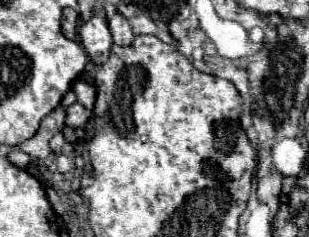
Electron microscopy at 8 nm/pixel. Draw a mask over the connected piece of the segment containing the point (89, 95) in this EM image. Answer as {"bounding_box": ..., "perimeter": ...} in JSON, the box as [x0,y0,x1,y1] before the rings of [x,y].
{"bounding_box":[73,80,95,110],"perimeter":[[[77,80],[73,84],[73,92],[77,96],[77,102],[83,104],[87,110],[93,110],[93,104],[95,104],[95,86],[85,82],[85,80]]]}

